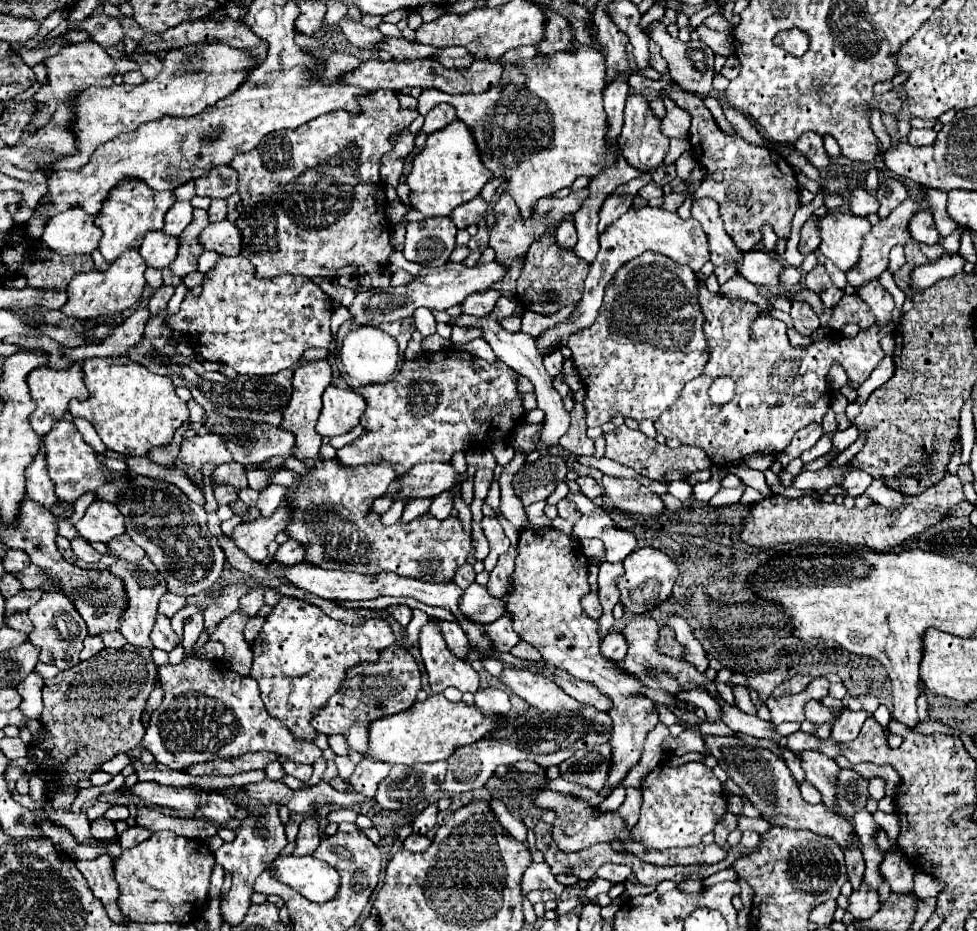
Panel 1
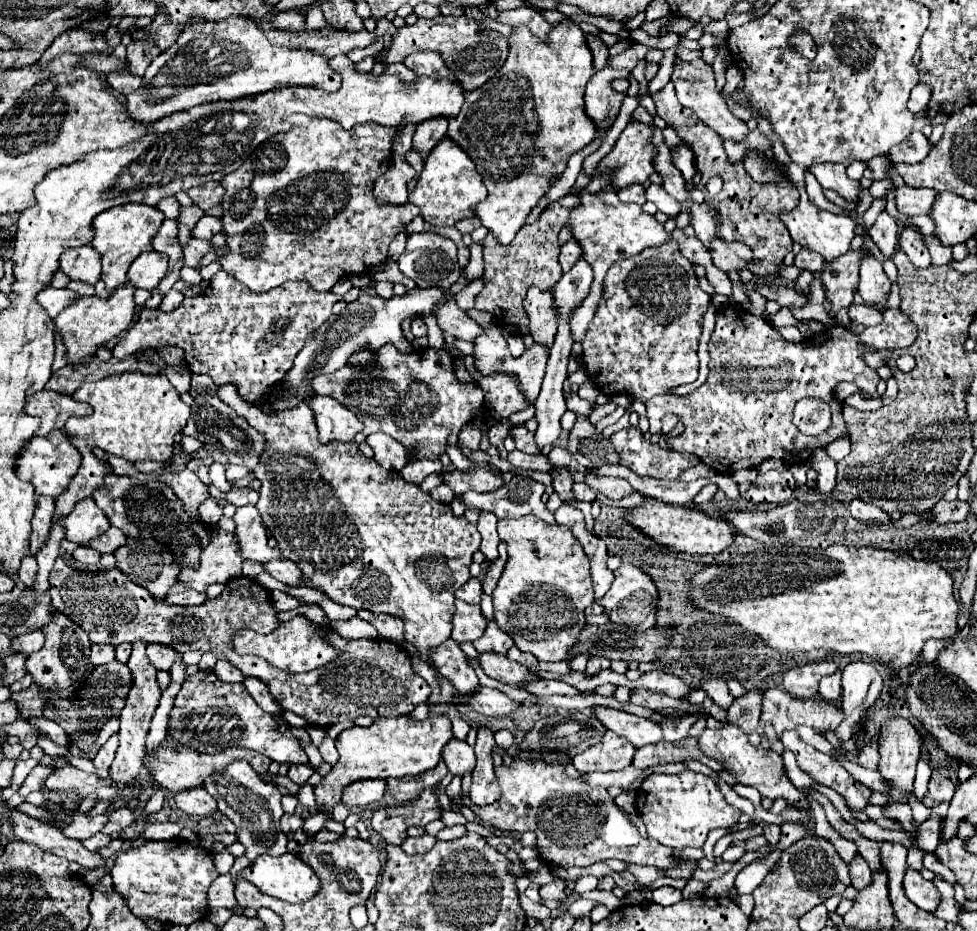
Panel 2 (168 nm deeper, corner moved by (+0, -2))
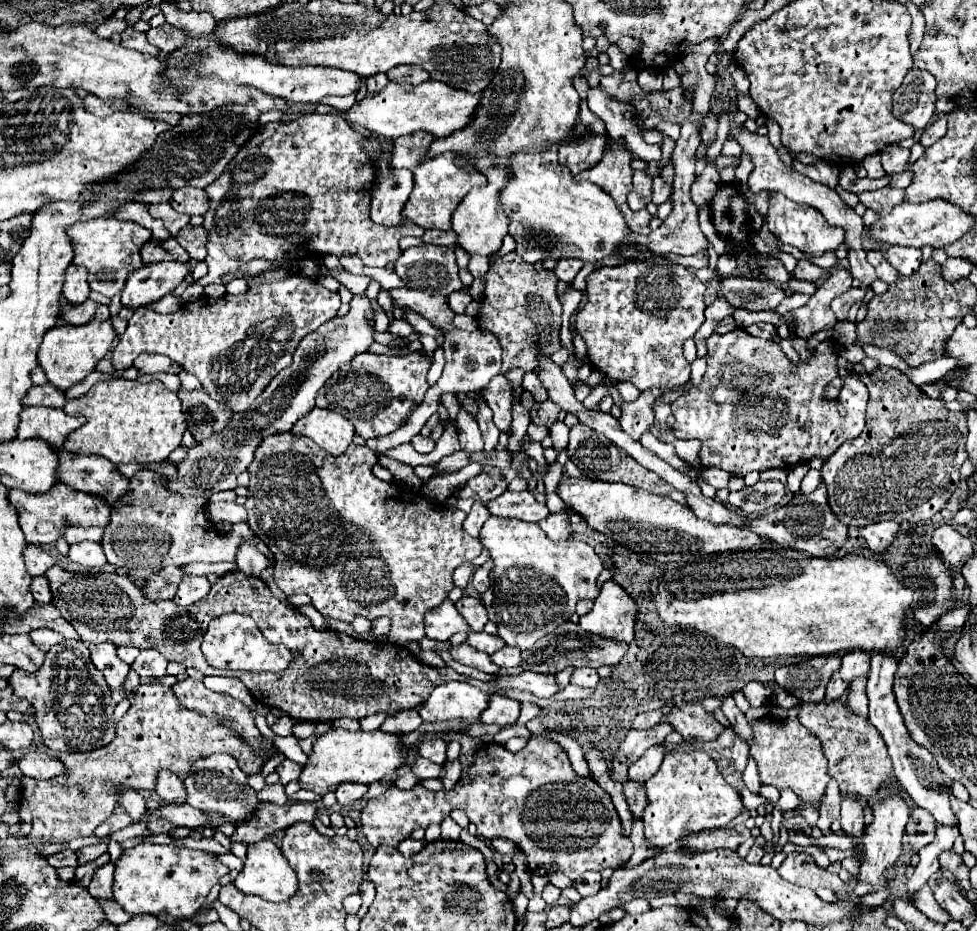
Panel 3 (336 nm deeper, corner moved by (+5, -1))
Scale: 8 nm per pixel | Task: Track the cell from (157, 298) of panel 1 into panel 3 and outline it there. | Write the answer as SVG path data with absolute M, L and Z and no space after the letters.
M146 243L140 253L142 253L142 259L144 259L144 261L154 261L154 263L158 263L158 261L170 259L170 255L168 255L162 247L156 247L156 245L152 245L152 243Z

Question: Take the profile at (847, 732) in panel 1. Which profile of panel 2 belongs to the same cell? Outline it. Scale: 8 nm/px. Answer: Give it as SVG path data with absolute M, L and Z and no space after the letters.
M851 662L845 666L843 674L843 700L841 710L845 714L845 720L835 730L839 740L849 740L853 736L853 724L859 720L859 716L875 704L883 690L883 678L869 662Z

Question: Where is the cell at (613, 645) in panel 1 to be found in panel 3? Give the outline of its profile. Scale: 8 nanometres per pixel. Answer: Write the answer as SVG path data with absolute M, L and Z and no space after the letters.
M582 667L582 669L574 669L572 677L570 677L570 683L574 685L580 685L580 687L596 687L600 681L596 669L590 669L590 667Z

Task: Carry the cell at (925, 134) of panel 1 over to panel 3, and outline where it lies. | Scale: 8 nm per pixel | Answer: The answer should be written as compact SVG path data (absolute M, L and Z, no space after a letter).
M888 145L880 155L882 155L882 167L884 167L886 175L896 175L896 173L904 171L906 161L910 157L910 149L904 149L898 145Z

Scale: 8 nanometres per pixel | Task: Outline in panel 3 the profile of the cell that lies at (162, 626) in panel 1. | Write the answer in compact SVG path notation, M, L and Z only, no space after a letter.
M144 649L132 663L134 671L140 677L164 677L166 675L166 657L162 657L156 649Z

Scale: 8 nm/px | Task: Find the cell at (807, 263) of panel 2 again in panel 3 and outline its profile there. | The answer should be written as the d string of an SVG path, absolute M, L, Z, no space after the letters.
M800 259L800 261L798 261L798 267L794 269L794 279L816 283L816 281L822 277L822 273L824 273L824 271L822 271L820 267L812 265L808 259Z

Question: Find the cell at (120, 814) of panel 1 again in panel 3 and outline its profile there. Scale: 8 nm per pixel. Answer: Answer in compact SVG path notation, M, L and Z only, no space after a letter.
M118 809L110 819L106 819L106 821L96 829L96 837L106 837L106 835L110 835L110 833L114 833L114 831L120 831L120 829L128 827L130 823L132 823L130 817L128 817L122 809Z

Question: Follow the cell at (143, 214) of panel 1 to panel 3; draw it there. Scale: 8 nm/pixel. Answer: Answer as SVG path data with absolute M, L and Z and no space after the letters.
M96 217L88 221L78 221L66 229L66 235L74 247L74 265L88 269L88 285L92 291L98 291L106 297L114 297L124 289L124 283L130 273L140 265L140 249L150 239L150 231L132 221L114 221L114 217Z

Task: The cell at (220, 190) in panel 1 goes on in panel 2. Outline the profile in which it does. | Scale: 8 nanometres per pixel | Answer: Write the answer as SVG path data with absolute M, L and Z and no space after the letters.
M211 180L211 182L203 184L203 186L195 186L195 188L191 188L187 194L189 194L189 198L193 200L195 206L199 206L201 210L209 210L209 208L221 204L225 190L223 190L221 182Z

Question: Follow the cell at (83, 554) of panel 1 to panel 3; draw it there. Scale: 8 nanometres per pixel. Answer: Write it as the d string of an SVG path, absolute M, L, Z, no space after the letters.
M82 541L76 545L70 545L70 559L84 567L98 567L98 565L106 563L100 543L92 543L92 541Z

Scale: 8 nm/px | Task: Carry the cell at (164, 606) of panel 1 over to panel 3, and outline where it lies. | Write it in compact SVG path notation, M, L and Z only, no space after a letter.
M182 577L180 581L180 587L176 591L176 597L174 597L174 603L176 605L192 605L196 601L202 601L206 597L206 593L210 591L210 583L206 577Z

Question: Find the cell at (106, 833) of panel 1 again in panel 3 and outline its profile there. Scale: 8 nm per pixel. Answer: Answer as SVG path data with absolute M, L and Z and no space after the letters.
M88 845L88 847L82 847L80 851L76 851L76 855L78 855L78 865L90 863L90 861L94 861L96 857L100 857L100 855L106 853L106 851L108 851L106 845Z

